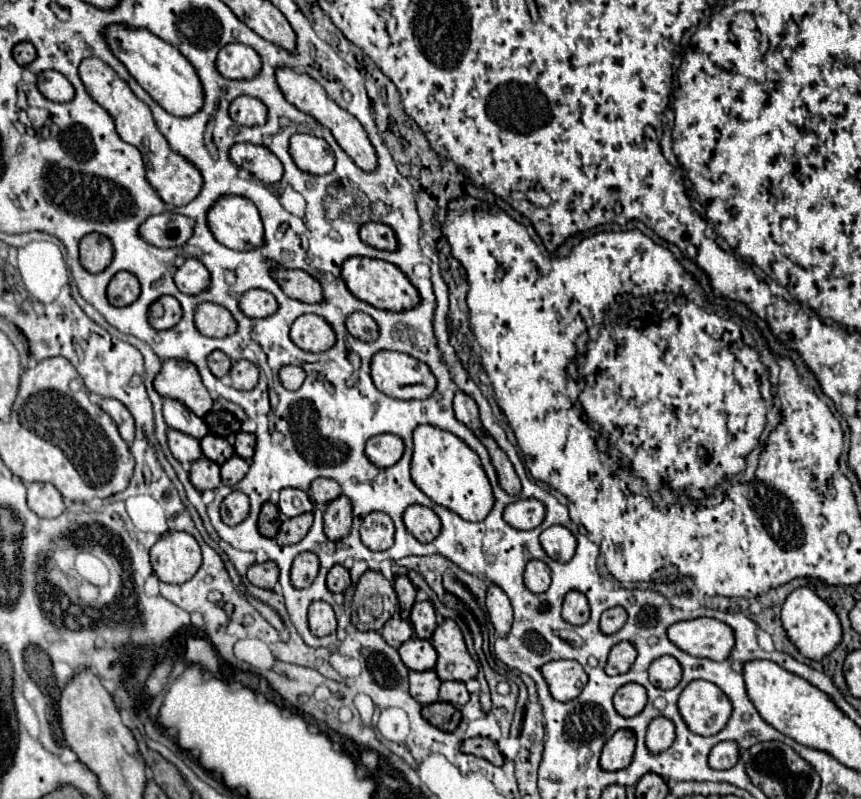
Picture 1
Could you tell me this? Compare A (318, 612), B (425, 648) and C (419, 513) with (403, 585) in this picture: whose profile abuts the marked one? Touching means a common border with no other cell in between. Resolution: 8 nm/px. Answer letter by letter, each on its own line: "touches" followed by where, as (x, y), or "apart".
A: apart
B: apart
C: apart

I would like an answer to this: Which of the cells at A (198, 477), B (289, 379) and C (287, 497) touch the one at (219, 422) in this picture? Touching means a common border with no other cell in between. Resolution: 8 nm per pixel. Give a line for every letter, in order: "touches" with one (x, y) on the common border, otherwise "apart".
A: apart
B: apart
C: apart

